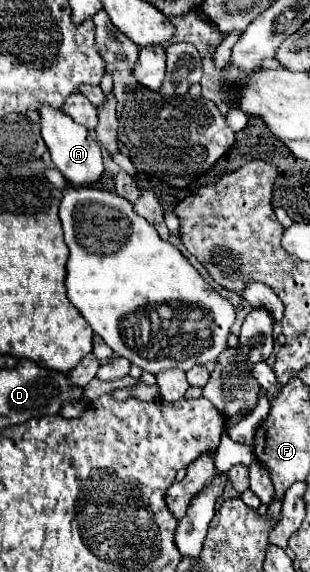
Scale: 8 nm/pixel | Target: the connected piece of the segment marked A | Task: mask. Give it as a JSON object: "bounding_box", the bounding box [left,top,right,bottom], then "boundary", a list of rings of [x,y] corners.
{"bounding_box":[37,106,103,188],"boundary":[[[39,106],[37,112],[41,118],[41,134],[51,152],[51,160],[65,176],[65,180],[71,182],[71,186],[75,188],[97,182],[103,174],[103,160],[101,160],[101,148],[95,136],[85,126],[73,122],[71,116],[67,116],[63,110],[55,110],[51,106]]]}

